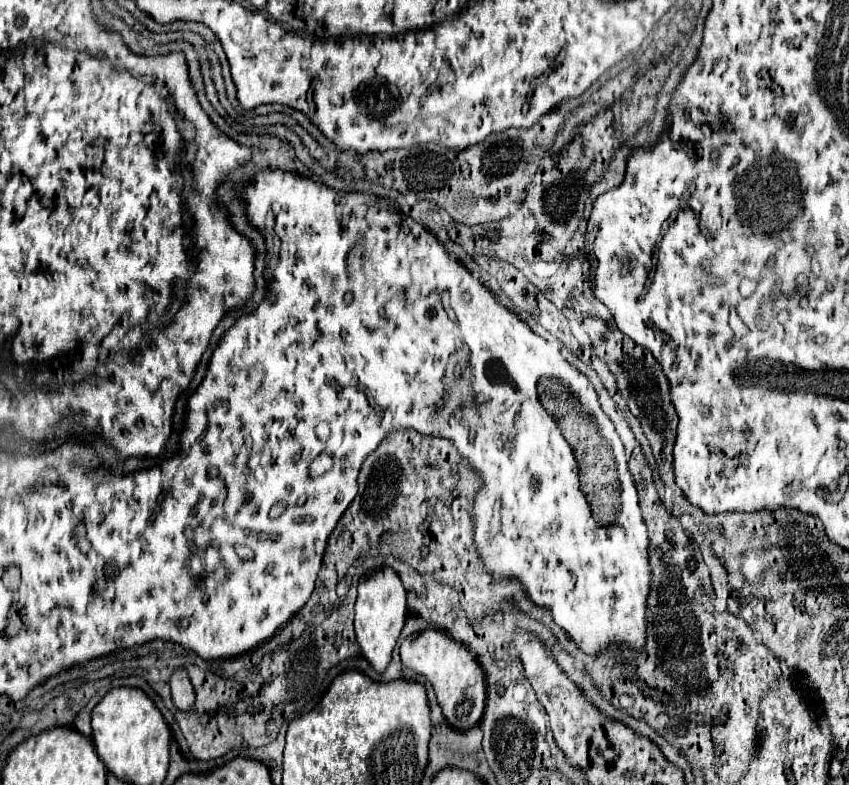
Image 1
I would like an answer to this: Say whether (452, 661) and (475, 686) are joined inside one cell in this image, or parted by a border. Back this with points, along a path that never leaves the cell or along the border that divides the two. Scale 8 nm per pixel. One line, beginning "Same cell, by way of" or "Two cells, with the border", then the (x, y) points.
Same cell, by way of (480, 682)

